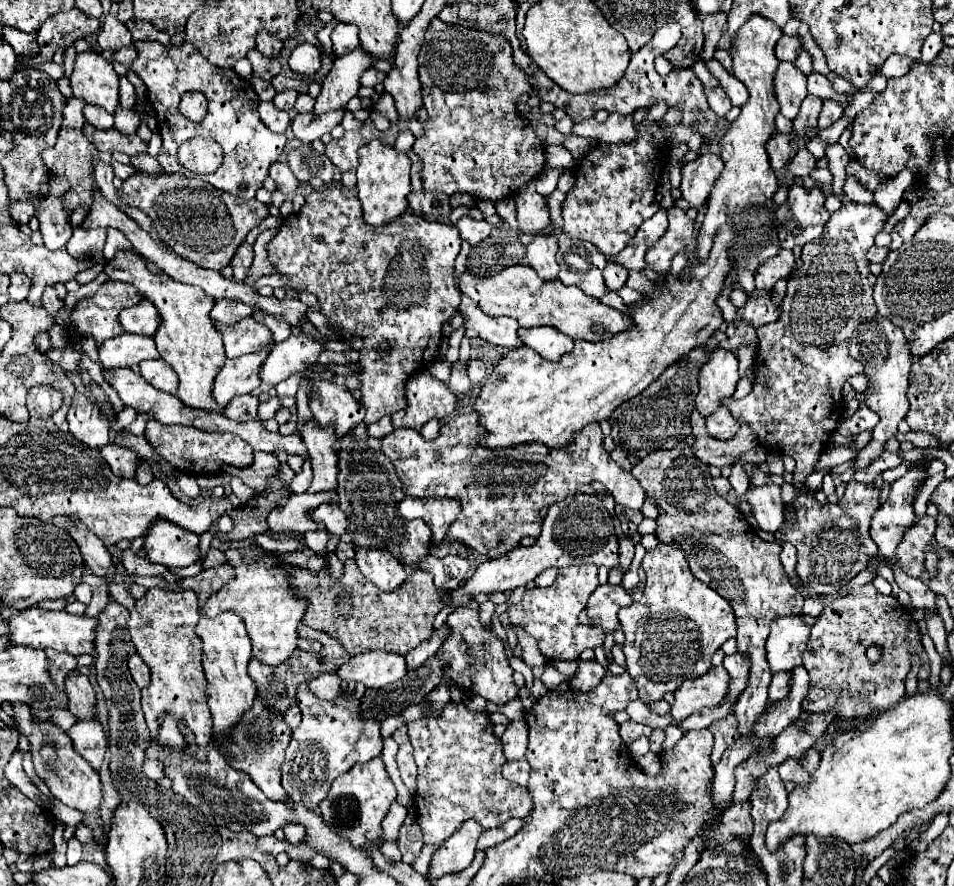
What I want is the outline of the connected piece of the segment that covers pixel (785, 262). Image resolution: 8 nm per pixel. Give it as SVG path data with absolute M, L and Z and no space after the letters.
M781 249L773 259L767 259L755 271L755 285L757 285L757 289L773 289L773 285L779 279L789 277L789 271L791 271L793 263L795 263L793 253L785 251L785 249Z

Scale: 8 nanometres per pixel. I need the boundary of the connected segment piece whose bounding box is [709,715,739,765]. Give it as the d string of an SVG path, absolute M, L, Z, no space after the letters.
M729 715L727 719L721 719L721 721L713 721L709 725L709 731L715 735L715 747L713 747L713 753L711 753L711 761L713 761L713 765L717 765L721 761L723 751L729 745L733 745L735 739L739 739L735 715Z

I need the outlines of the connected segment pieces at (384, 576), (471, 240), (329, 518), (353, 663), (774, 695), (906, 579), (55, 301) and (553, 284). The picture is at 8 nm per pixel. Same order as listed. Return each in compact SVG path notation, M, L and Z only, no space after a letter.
M355 547L355 561L361 573L383 591L397 589L407 577L405 567L393 555L375 547Z
M461 217L457 229L461 233L461 239L465 239L469 245L477 245L491 233L491 225L487 221L475 221L471 217Z
M321 505L311 515L315 521L323 521L329 533L337 533L337 535L343 535L349 523L347 515L339 509L339 505Z
M369 651L351 657L337 671L345 683L363 683L365 687L385 687L407 673L405 657L389 651Z
M781 671L777 675L773 675L773 681L769 685L769 699L771 701L781 701L789 695L791 689L791 673Z
M897 563L893 565L893 571L895 571L897 585L909 593L911 603L913 603L913 607L915 607L915 609L925 611L925 615L931 615L931 613L935 613L935 611L937 611L935 593L933 593L933 591L931 591L931 589L929 589L921 579L913 579L913 577L905 575Z
M47 287L47 289L45 289L45 293L43 293L43 307L45 307L51 315L55 315L55 313L63 307L63 301L59 299L59 295L57 295L57 291L55 291L53 287Z
M511 265L491 277L479 277L479 275L465 271L461 277L457 277L457 287L461 293L471 297L483 313L487 313L491 317L501 317L501 315L513 317L513 319L517 319L519 327L525 327L525 329L531 329L537 325L539 327L551 325L573 339L587 339L587 341L597 339L599 341L601 335L593 331L595 323L605 327L607 337L633 327L631 317L627 313L621 313L621 311L615 311L615 309L603 305L601 301L581 293L579 287L563 285L557 279L545 281L529 265Z

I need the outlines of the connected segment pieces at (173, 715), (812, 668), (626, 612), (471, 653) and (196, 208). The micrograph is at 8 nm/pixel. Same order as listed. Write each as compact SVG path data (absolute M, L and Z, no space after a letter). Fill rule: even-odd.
M151 587L147 589L145 597L139 599L131 609L127 629L137 653L151 669L151 685L141 691L141 705L151 737L169 745L173 751L187 753L187 743L177 727L177 723L183 721L197 739L195 759L205 761L205 749L213 733L213 719L205 699L207 681L201 667L201 639L195 633L197 621L199 609L197 595L193 591L173 593L161 587ZM159 715L165 715L165 721L161 725L157 723Z
M873 583L853 589L845 597L827 601L821 615L815 619L815 625L811 627L811 639L803 653L803 667L811 677L809 695L803 699L803 711L835 711L845 719L855 719L895 707L905 695L905 677L911 669L913 655L919 655L921 673L925 673L927 653L923 651L921 633L915 619L899 605L895 597L879 593ZM869 645L877 645L881 649L881 659L875 663L865 657Z
M659 543L655 549L647 551L641 563L647 581L645 589L631 607L623 607L619 611L619 623L625 633L625 643L623 643L623 653L627 657L627 673L633 677L639 699L649 705L655 701L661 701L665 693L673 693L677 687L681 687L683 681L701 677L703 673L709 671L711 667L711 655L729 639L735 637L737 633L737 623L733 609L729 603L717 595L711 587L695 579L689 571L689 565L685 561L683 551L677 545L663 545Z
M469 607L455 609L449 615L447 625L451 629L451 635L447 637L447 641L443 643L443 647L439 649L437 655L449 661L449 669L445 669L445 679L441 681L441 685L427 695L427 701L431 703L429 715L431 717L439 715L441 709L449 703L447 679L453 679L465 693L481 695L487 701L493 701L495 705L505 705L507 701L513 701L519 695L519 689L513 683L513 669L507 663L505 647L493 631L485 631L479 625L479 611L469 609Z
M137 171L123 181L117 195L125 205L147 213L161 241L177 255L213 271L227 267L237 247L245 241L245 235L269 217L269 207L265 203L257 199L237 199L235 195L217 191L201 177L185 177L181 173L149 175Z

